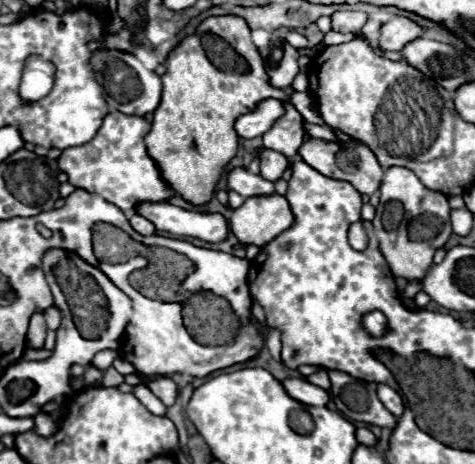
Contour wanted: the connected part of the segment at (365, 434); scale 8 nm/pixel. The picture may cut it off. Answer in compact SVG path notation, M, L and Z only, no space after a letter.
M357 428L357 442L363 444L363 446L369 446L369 448L375 448L377 446L377 438L373 436L373 432L369 428Z

